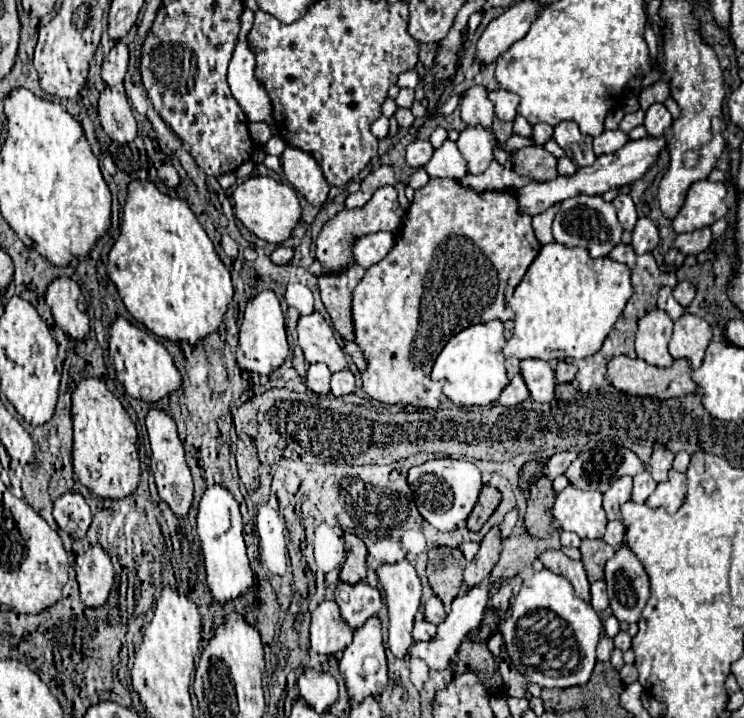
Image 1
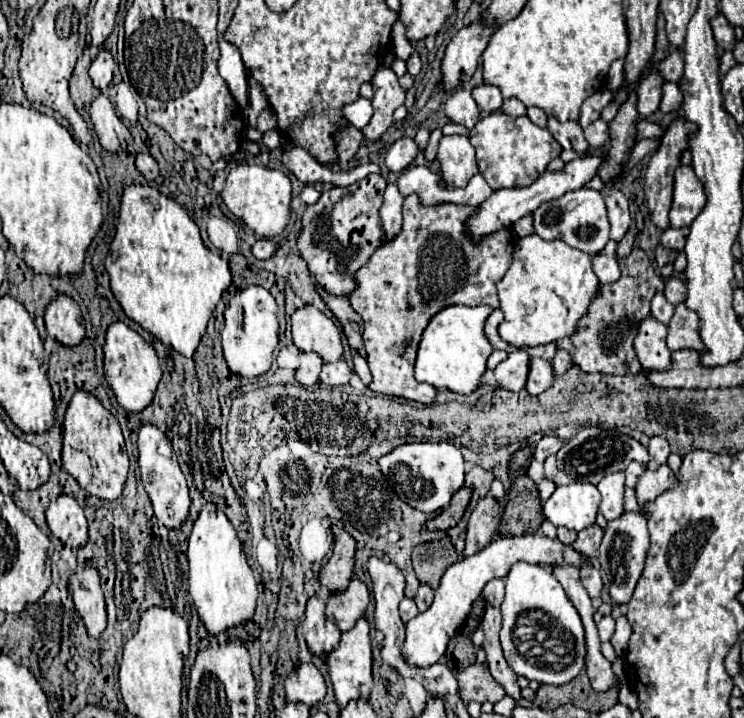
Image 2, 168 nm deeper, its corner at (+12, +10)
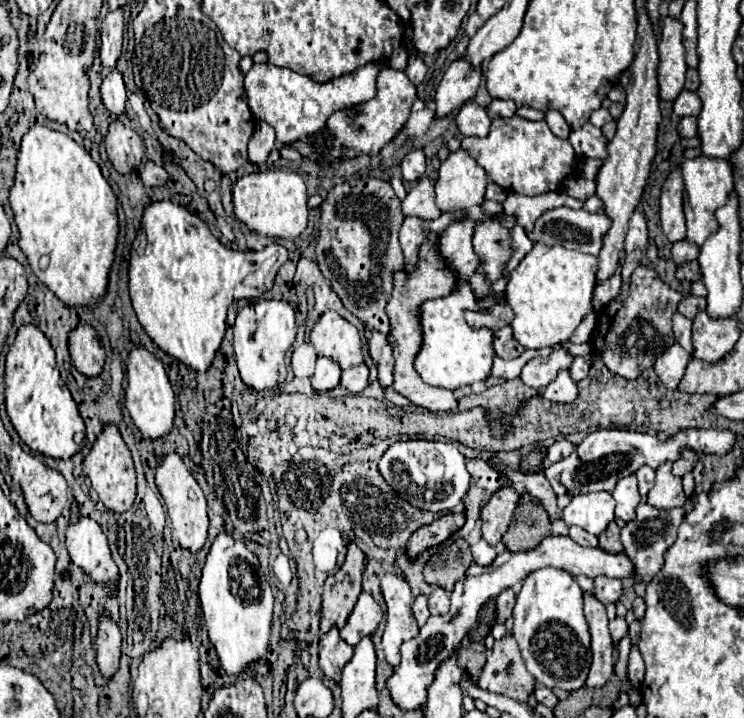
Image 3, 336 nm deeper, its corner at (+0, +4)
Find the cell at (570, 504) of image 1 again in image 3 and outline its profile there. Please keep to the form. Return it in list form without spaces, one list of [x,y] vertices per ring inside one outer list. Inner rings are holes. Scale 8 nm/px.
[[[608,492],[578,494],[564,508],[564,522],[568,526],[580,526],[586,532],[598,536],[614,520],[614,498]]]

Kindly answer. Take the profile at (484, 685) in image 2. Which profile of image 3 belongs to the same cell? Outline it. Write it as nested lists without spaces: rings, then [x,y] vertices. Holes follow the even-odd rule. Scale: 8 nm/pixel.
[[[510,634],[498,640],[488,652],[478,686],[482,690],[504,694],[520,702],[526,702],[528,694],[534,692],[534,678],[528,674],[516,640]]]

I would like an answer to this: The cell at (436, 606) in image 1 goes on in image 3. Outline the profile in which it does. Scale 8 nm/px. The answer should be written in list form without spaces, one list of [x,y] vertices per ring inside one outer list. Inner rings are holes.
[[[434,588],[432,594],[428,596],[428,604],[430,604],[432,614],[446,614],[450,608],[450,596],[442,588]]]

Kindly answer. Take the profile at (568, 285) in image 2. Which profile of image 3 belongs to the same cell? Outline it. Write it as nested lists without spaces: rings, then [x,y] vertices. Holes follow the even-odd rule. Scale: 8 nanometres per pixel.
[[[536,242],[518,268],[510,274],[510,282],[506,286],[506,302],[514,310],[514,338],[524,348],[532,350],[554,348],[556,344],[570,340],[580,322],[594,310],[592,298],[596,272],[596,256],[568,250],[564,246],[546,246]]]

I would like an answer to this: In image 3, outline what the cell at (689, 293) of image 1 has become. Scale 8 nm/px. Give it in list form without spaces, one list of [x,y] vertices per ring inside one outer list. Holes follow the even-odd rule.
[[[688,294],[688,296],[684,296],[684,298],[680,300],[680,304],[678,304],[678,312],[692,320],[700,310],[704,310],[704,306],[706,306],[704,298],[698,298],[698,296],[694,296],[694,294]]]

